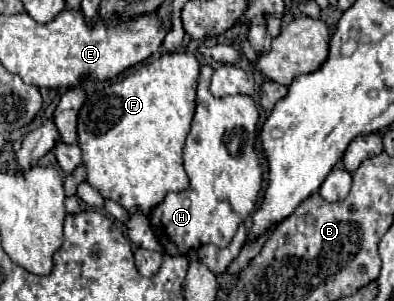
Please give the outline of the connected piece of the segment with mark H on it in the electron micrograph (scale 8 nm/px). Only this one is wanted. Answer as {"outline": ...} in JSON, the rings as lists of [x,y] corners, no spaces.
{"outline":[[[210,65],[201,66],[197,109],[183,149],[185,171],[189,171],[191,185],[187,191],[167,193],[149,215],[159,243],[169,255],[187,255],[191,249],[207,243],[217,247],[229,245],[237,225],[255,209],[261,189],[263,171],[253,149],[259,121],[257,106],[249,95],[213,97],[209,91],[213,73]]]}

